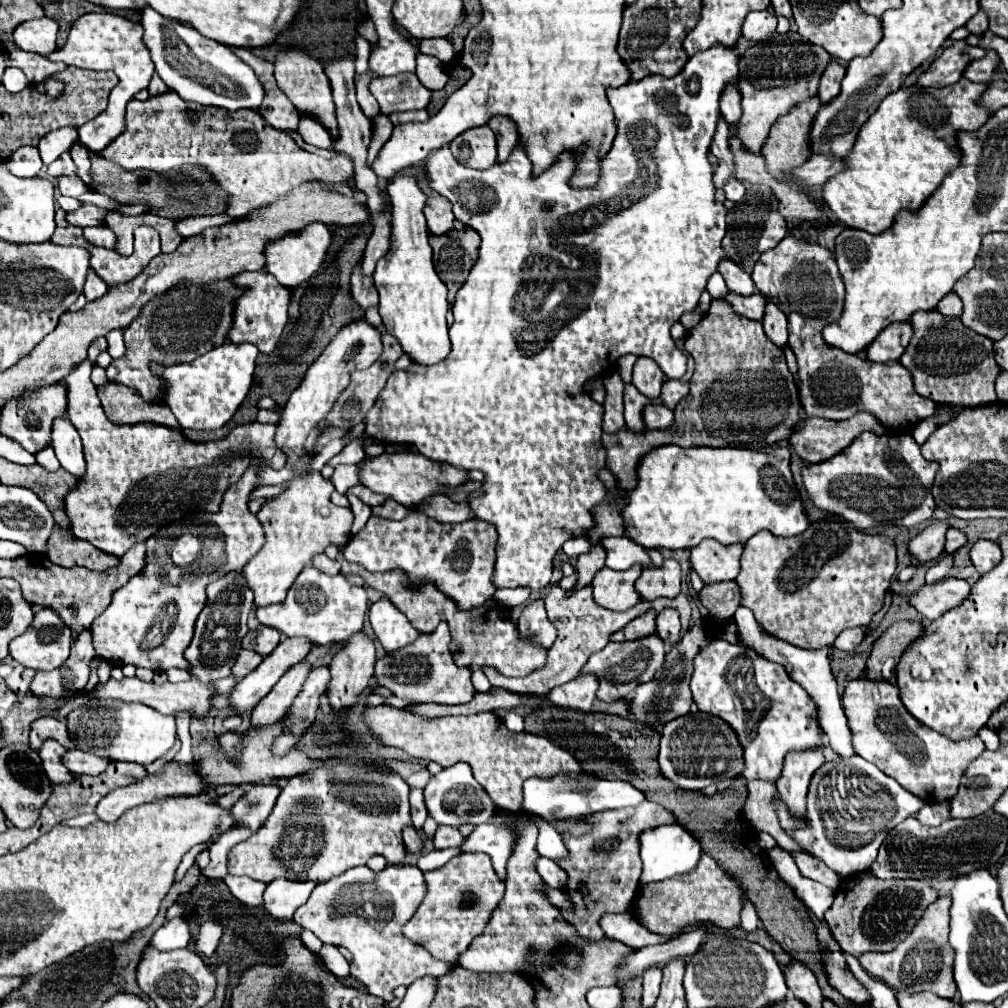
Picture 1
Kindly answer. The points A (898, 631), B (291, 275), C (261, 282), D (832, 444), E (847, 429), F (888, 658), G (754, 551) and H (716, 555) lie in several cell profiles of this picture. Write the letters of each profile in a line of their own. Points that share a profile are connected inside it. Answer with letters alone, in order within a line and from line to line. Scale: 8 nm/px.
A F
B
C
D E
G
H

